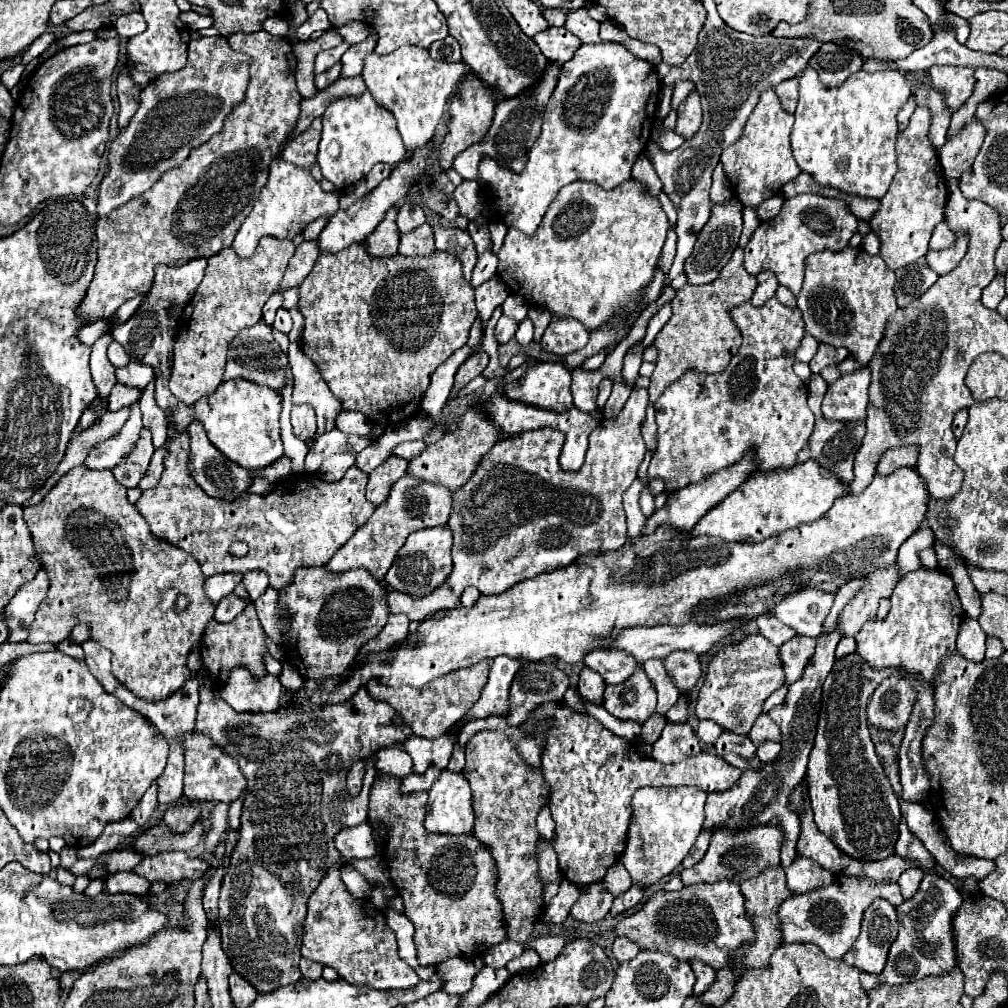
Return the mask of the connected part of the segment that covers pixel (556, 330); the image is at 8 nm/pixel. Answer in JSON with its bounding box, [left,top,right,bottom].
[540,318,588,356]

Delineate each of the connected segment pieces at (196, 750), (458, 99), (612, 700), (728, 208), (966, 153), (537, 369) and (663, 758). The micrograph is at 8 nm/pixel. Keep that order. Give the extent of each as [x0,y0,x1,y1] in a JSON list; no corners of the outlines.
[[183,734,246,802],[438,74,496,170],[602,670,656,722],[684,196,744,284],[938,118,984,178],[504,362,572,412],[638,722,700,762]]

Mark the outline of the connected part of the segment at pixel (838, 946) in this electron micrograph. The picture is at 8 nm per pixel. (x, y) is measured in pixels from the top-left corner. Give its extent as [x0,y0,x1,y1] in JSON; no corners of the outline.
[776,878,904,958]

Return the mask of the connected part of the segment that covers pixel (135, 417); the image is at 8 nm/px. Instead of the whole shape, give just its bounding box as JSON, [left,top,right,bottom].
[84,404,142,470]

